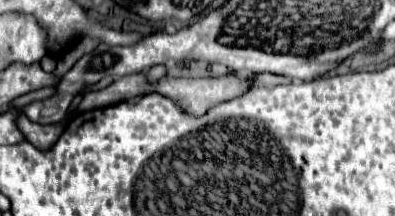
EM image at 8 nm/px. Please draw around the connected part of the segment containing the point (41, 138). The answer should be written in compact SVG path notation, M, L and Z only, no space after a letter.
M24 112L18 114L18 126L22 128L24 138L30 140L40 150L48 150L58 140L58 136L62 134L65 125L66 123L64 121L60 122L60 124L54 124L54 126L40 126L40 124L30 122Z

